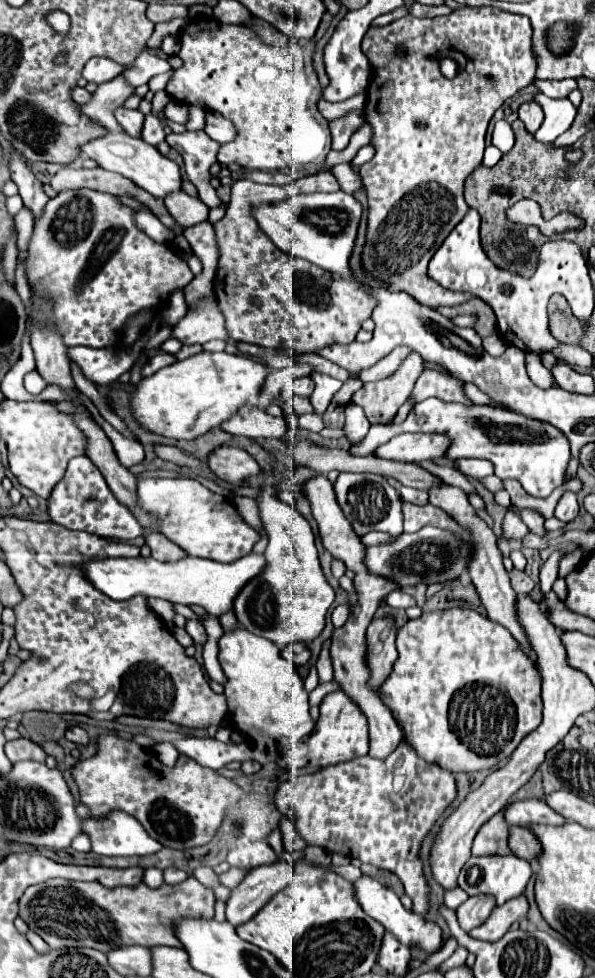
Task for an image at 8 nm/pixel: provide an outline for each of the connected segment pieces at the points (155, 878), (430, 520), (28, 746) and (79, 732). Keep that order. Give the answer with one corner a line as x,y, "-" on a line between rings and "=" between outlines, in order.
148,868
148,870
144,870
144,884
148,884
148,886
152,886
152,888
158,888
158,886
162,886
164,884
164,878
162,878
162,872
158,870
158,868
=
404,502
404,532
416,532
426,524
444,526
448,530
456,530
456,534
464,534
464,528
448,512
432,504
416,506
416,504
=
28,738
6,742
6,756
8,756
10,762
20,762
20,760
38,760
38,762
44,762
46,760
44,750
38,744
30,742
=
78,726
70,728
70,730
66,732
66,738
68,738
70,742
74,742
74,744
88,744
88,742
90,742
88,734
86,734
82,728
78,728

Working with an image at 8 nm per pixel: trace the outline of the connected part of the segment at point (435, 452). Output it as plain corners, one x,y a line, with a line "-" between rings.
400,434
388,444
376,450
378,458
396,460
396,462
420,462
420,460
438,460
444,458
450,448
450,438
446,434

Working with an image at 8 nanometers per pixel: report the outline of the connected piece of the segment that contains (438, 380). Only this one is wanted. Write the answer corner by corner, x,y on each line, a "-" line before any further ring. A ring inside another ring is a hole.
424,370
414,384
410,398
414,400
414,404
418,404
426,398
440,398
442,402
458,402
464,406
472,406
474,402
462,390
464,384
466,382
462,378
458,378
450,372

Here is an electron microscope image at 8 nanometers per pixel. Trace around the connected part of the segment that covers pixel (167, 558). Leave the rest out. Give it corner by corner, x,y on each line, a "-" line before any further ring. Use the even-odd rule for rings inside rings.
146,534
146,544
152,550
152,558
160,562
176,562
186,556
184,550
180,550
180,546
168,542
168,538
164,538
162,534

